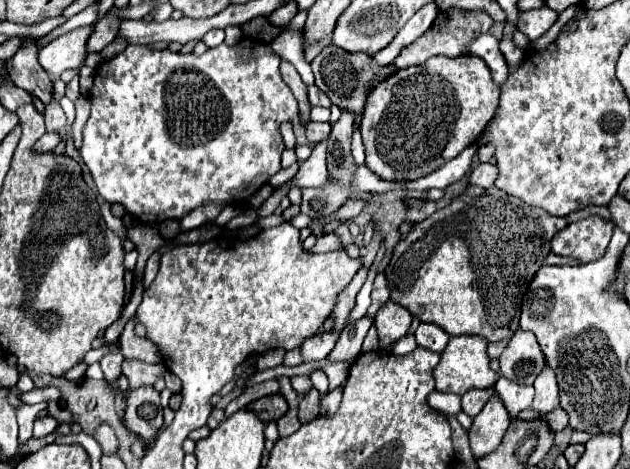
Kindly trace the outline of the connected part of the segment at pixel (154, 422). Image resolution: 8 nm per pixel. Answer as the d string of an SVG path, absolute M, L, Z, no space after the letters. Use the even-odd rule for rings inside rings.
M153 385L143 389L127 391L127 409L123 413L123 423L129 431L141 435L145 441L153 439L163 423L163 407L159 407L159 391Z

